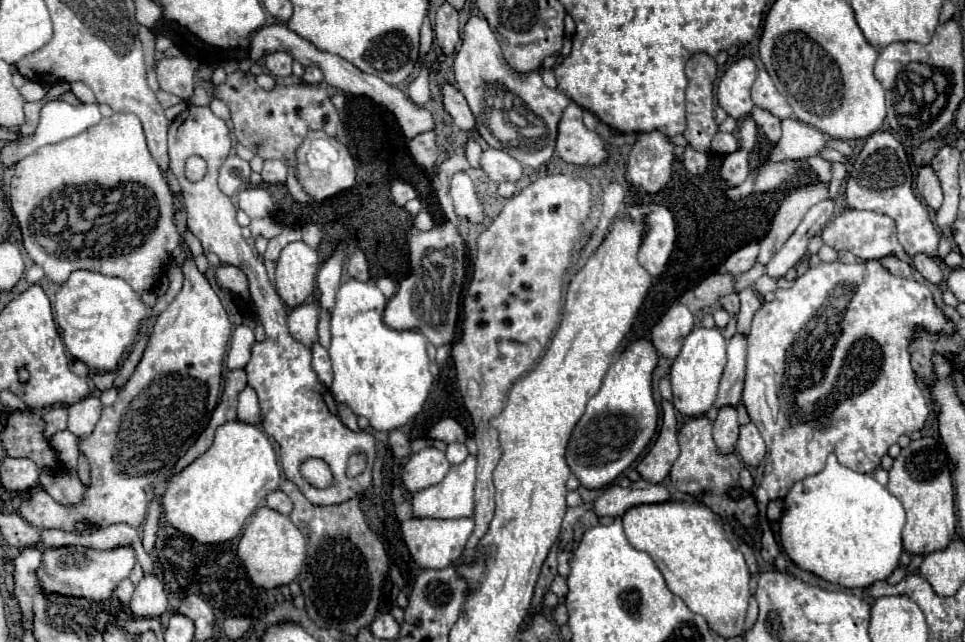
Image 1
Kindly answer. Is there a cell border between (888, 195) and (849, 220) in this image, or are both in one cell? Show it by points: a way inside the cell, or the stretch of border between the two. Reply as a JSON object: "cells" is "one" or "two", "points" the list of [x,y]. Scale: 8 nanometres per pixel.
{"cells":"two","points":[[846,208],[875,211],[876,213],[892,217],[897,225],[899,242],[910,256]]}

